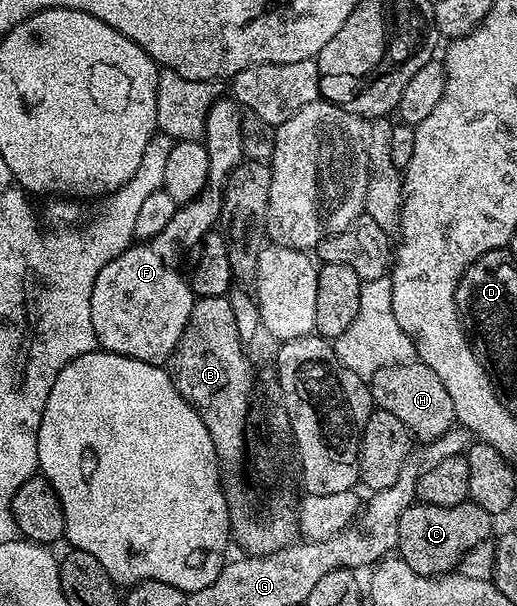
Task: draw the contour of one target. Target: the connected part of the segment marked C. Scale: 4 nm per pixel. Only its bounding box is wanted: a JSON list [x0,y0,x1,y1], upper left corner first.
[395,501,494,577]

